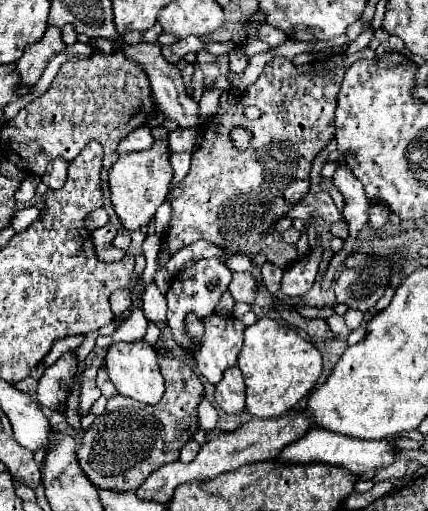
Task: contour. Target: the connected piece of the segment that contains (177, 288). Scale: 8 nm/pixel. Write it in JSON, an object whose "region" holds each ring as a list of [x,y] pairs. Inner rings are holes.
{"region":[[[203,258],[203,260],[197,260],[189,268],[181,270],[173,278],[173,284],[171,284],[169,292],[165,294],[165,298],[167,298],[167,306],[169,306],[167,308],[167,322],[173,328],[173,336],[175,336],[177,346],[181,346],[183,350],[193,348],[193,342],[189,340],[189,336],[183,330],[185,316],[189,312],[195,312],[199,318],[205,318],[205,316],[213,314],[213,310],[219,304],[223,292],[227,292],[227,288],[229,288],[229,282],[231,282],[231,270],[219,258]]]}

